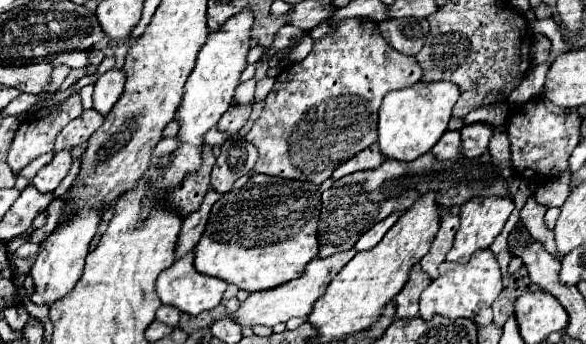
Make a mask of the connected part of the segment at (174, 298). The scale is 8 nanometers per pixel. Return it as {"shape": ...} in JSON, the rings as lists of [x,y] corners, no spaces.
{"shape":[[[189,252],[183,258],[175,260],[175,264],[169,266],[167,270],[163,270],[157,278],[157,296],[159,296],[161,304],[175,306],[177,310],[187,312],[191,316],[197,316],[203,310],[215,308],[221,302],[221,296],[223,296],[225,288],[227,288],[227,282],[223,282],[219,278],[213,278],[213,276],[199,274],[193,268],[193,252]]]}

